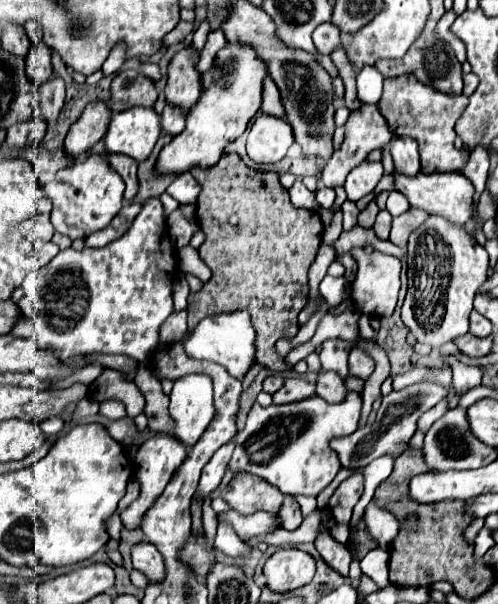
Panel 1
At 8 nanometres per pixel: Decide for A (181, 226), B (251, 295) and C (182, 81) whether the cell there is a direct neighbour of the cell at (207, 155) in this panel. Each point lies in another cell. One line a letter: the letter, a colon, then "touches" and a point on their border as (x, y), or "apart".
A: apart
B: touches (209, 166)
C: touches (198, 97)

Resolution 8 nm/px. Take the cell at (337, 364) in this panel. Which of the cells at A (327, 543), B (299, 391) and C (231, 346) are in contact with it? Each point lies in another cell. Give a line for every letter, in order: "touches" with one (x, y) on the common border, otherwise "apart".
A: apart
B: apart
C: apart

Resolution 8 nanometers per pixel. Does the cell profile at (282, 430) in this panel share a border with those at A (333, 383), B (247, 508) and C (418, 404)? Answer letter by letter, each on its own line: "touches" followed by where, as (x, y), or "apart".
A: touches (330, 401)
B: touches (261, 478)
C: touches (334, 450)

